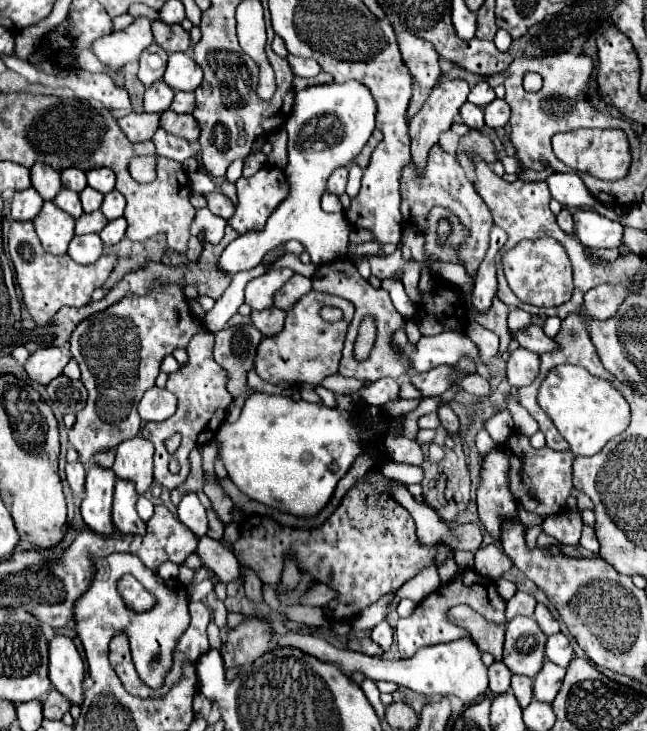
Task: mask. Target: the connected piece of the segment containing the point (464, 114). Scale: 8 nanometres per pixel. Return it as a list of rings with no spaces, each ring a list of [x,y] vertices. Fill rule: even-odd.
[[[469,101],[459,109],[459,115],[461,115],[463,123],[469,125],[471,129],[481,129],[481,127],[485,125],[485,121],[483,121],[483,111],[481,111],[479,107],[475,107],[473,103],[469,103]]]

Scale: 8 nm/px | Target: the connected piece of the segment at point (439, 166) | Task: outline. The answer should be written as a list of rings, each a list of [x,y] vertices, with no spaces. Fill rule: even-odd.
[[[433,145],[425,167],[417,169],[417,165],[413,165],[413,161],[411,161],[401,171],[399,183],[401,183],[399,185],[399,189],[401,189],[401,215],[403,215],[405,225],[411,225],[413,229],[425,233],[425,217],[429,215],[429,211],[433,207],[445,207],[453,215],[459,217],[461,225],[467,231],[467,237],[461,243],[461,247],[457,249],[457,257],[459,257],[463,269],[467,271],[467,275],[475,277],[477,267],[481,265],[481,261],[485,257],[485,249],[489,247],[489,229],[493,227],[493,219],[491,219],[487,205],[473,189],[473,183],[465,177],[465,171],[459,165],[459,161],[455,159],[455,155],[447,153],[441,145]]]

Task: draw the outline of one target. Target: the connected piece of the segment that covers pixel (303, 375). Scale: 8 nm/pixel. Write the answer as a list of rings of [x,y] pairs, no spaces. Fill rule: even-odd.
[[[317,291],[307,293],[307,297],[301,297],[301,301],[297,301],[297,305],[293,305],[293,309],[287,313],[283,331],[273,337],[265,337],[261,345],[257,347],[255,373],[265,383],[271,383],[271,385],[279,385],[279,383],[319,385],[325,377],[335,375],[339,359],[341,359],[343,339],[349,325],[347,321],[351,321],[353,311],[355,307],[341,297],[335,297],[329,293],[317,293]],[[323,305],[341,307],[343,321],[325,325],[325,321],[319,317],[319,309]]]

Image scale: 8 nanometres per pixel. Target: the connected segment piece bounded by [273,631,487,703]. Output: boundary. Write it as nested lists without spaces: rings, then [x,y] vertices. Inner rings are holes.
[[[289,631],[287,635],[273,633],[273,643],[277,647],[301,649],[303,653],[309,653],[311,657],[317,657],[319,661],[333,663],[345,675],[359,671],[373,681],[377,681],[377,679],[393,681],[403,687],[409,687],[417,693],[423,693],[427,697],[455,695],[465,703],[473,703],[479,695],[483,695],[487,691],[487,667],[481,661],[481,651],[469,637],[461,637],[451,643],[429,645],[425,649],[419,649],[419,653],[413,655],[411,659],[399,659],[399,661],[385,661],[385,659],[377,659],[377,657],[369,657],[369,655],[351,651],[351,649],[337,649],[329,641],[325,641],[317,635],[311,635],[311,633],[293,633],[293,631]]]

